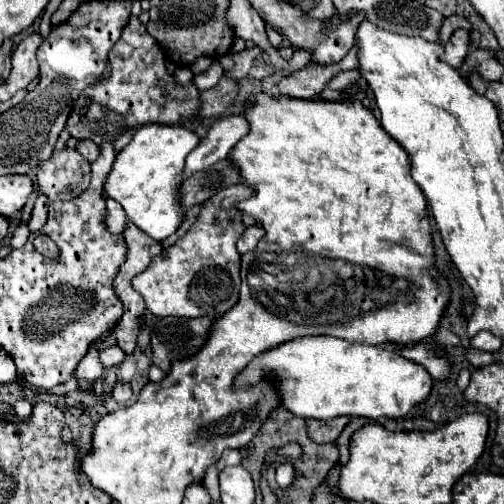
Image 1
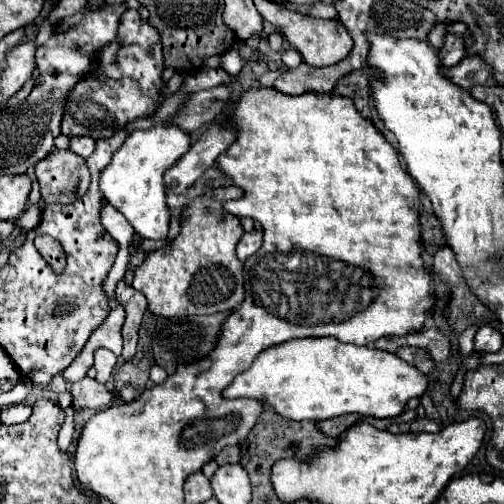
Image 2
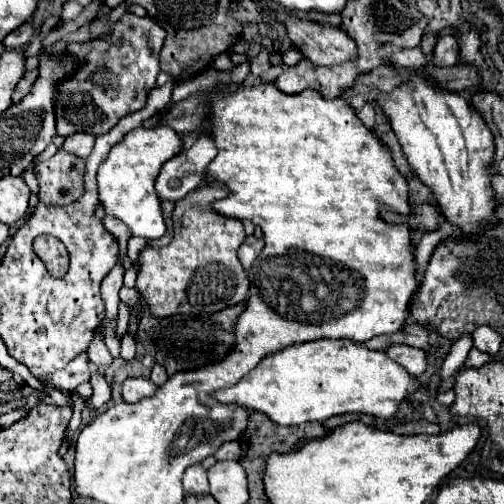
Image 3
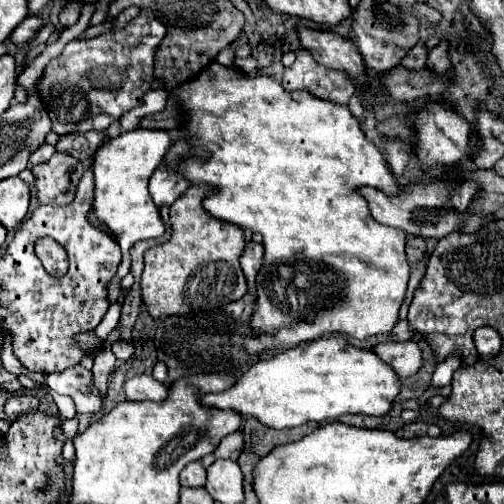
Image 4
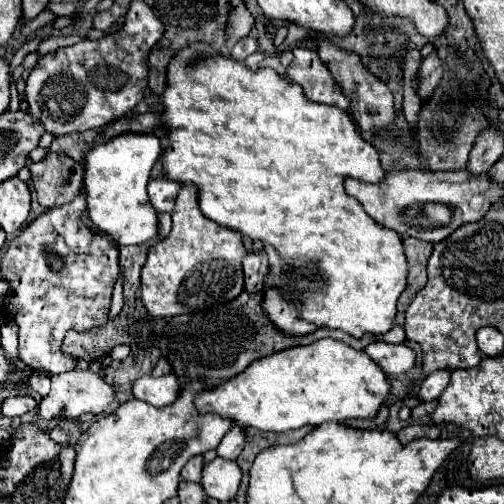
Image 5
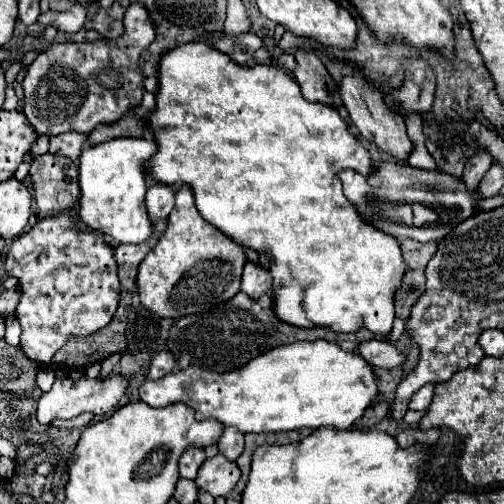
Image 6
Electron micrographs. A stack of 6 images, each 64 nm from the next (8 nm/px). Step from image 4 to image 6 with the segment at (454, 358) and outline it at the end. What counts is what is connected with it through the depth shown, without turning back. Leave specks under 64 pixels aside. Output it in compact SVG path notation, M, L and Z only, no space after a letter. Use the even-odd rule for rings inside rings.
M426 384L422 386L410 400L410 410L426 410L432 402L432 396L434 396L434 388L436 384Z

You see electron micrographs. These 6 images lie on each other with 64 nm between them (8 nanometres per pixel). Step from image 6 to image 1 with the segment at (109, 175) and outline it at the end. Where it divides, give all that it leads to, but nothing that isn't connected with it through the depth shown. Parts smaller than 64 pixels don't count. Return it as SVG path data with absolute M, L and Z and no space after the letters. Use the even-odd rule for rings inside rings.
M146 124L134 134L112 166L112 172L104 184L106 194L120 202L126 216L154 240L166 240L180 228L184 216L180 196L184 160L198 146L198 142L198 134L184 126Z

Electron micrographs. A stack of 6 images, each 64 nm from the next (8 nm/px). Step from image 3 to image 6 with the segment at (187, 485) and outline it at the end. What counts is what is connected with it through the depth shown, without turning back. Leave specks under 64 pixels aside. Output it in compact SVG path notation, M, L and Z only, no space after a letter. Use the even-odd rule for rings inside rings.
M190 446L180 460L180 476L188 478L188 480L194 480L196 474L198 474L198 468L202 466L204 460L206 460L204 450L196 448L196 446Z

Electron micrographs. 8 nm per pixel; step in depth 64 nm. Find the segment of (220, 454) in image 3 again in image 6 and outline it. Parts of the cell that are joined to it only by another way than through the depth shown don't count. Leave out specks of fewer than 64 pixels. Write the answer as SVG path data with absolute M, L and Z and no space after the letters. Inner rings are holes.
M224 428L224 434L218 442L218 450L222 456L236 460L244 450L244 434L240 434L236 428Z

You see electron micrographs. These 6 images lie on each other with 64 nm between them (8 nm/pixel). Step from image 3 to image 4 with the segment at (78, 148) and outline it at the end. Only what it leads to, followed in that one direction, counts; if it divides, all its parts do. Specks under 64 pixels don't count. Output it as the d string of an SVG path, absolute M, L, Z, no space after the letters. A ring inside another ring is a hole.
M108 128L104 132L74 132L74 134L62 136L60 142L56 144L56 150L76 156L80 162L88 164L94 156L98 144L102 142L104 134L112 134L112 128Z

